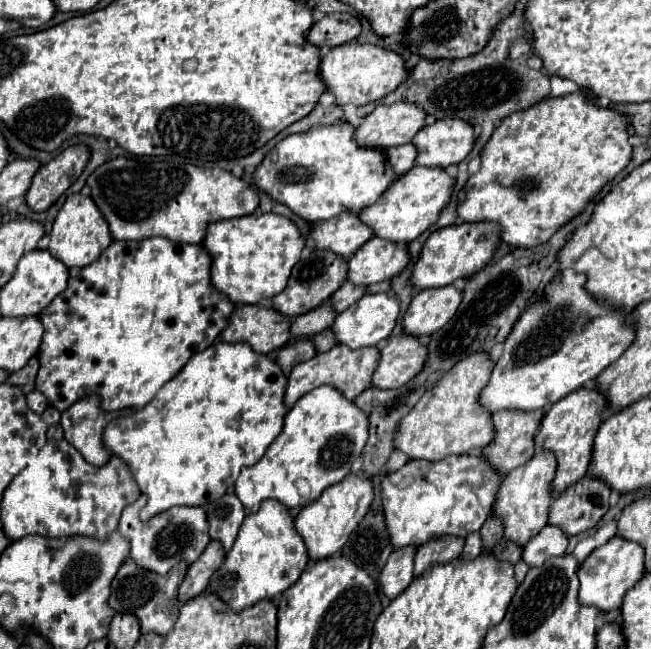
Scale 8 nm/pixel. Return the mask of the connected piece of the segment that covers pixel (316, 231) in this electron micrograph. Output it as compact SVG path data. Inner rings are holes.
M342 213L336 219L320 221L312 225L306 241L314 243L314 249L332 251L348 261L348 257L372 237L372 231L354 213Z

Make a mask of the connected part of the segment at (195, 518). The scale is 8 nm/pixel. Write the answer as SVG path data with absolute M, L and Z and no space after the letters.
M140 495L140 499L136 499L132 505L124 507L124 513L120 517L118 531L124 537L128 537L128 541L130 541L130 559L134 559L136 565L140 565L142 569L148 569L148 571L160 573L160 575L166 575L180 561L186 561L188 565L192 565L200 557L204 547L210 543L204 509L200 509L200 507L172 507L164 513L154 515L150 521L144 523L138 517L144 503L146 503L146 497Z

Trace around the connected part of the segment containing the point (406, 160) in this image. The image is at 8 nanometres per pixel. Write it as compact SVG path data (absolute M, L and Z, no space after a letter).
M410 143L400 145L400 147L392 147L392 149L384 149L384 153L386 153L386 163L394 169L396 175L402 175L414 167L416 149Z

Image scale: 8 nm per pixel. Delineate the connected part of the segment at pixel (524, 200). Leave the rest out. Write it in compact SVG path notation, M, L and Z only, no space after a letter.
M576 91L562 97L548 97L524 111L508 115L486 141L480 159L480 171L470 175L464 185L464 201L456 207L458 219L466 223L496 223L500 225L500 241L510 247L532 247L548 241L560 225L584 211L588 201L614 175L618 175L632 157L628 143L628 119L608 107L598 107L586 91Z

